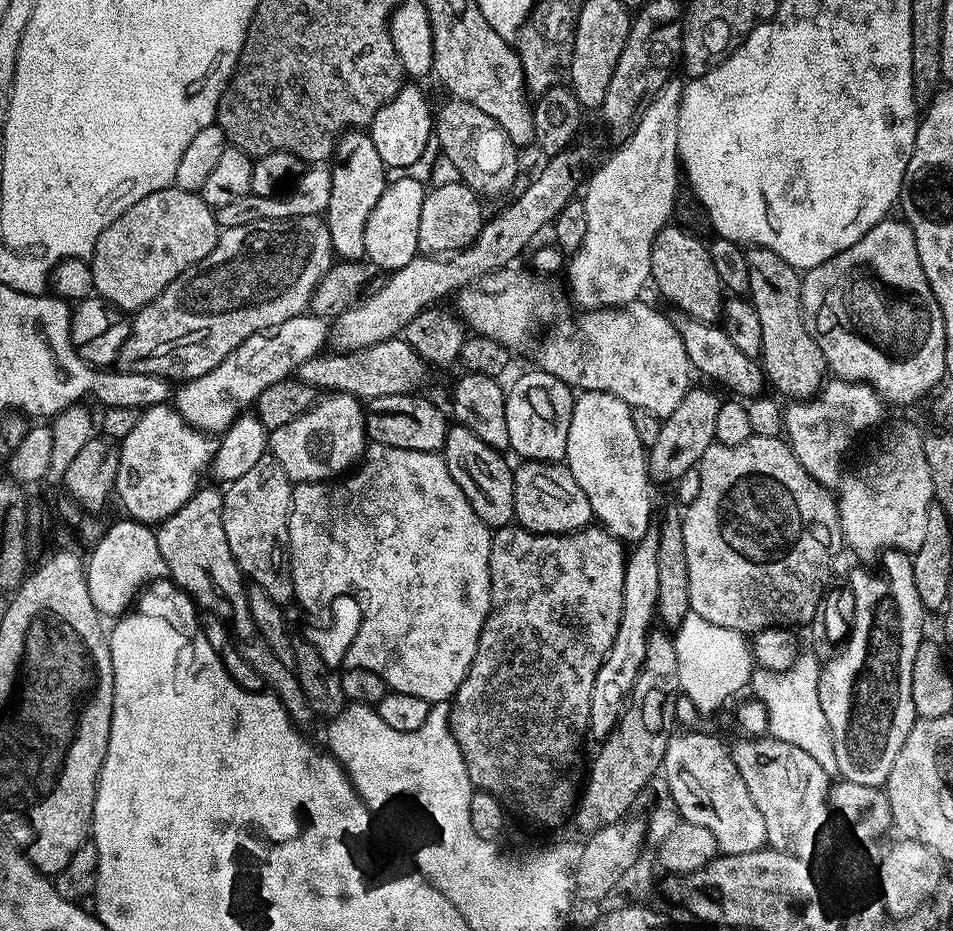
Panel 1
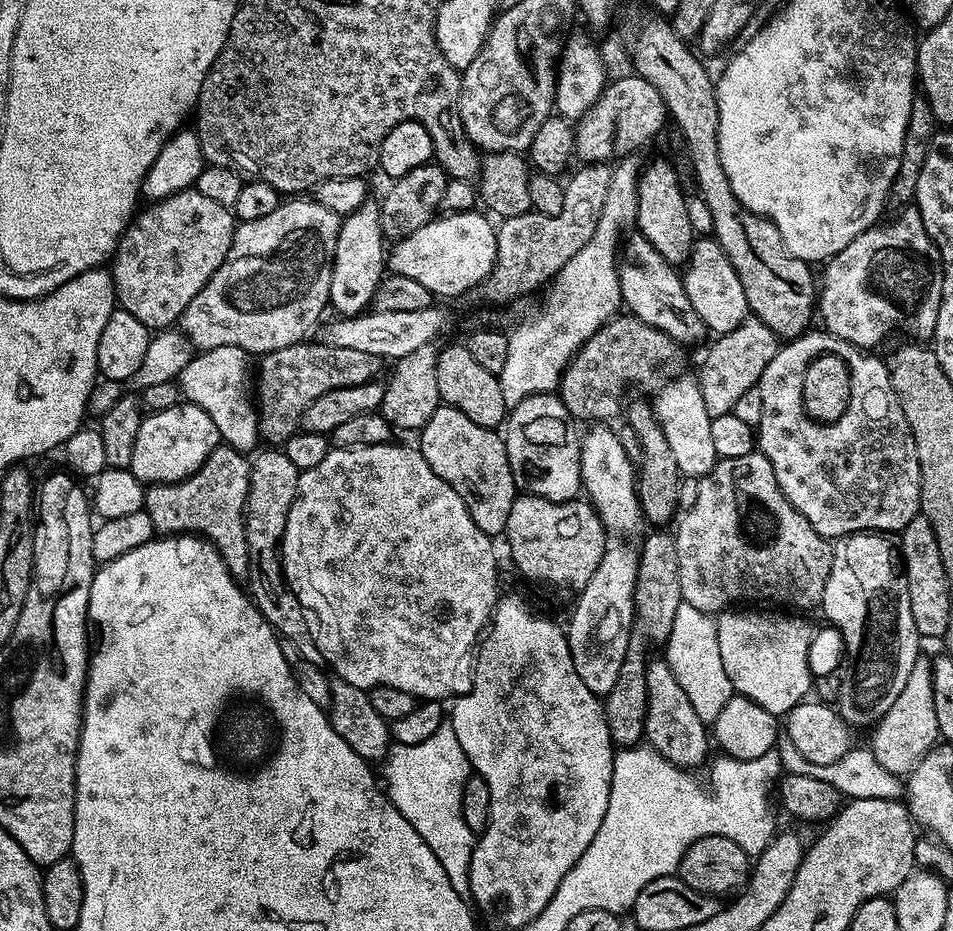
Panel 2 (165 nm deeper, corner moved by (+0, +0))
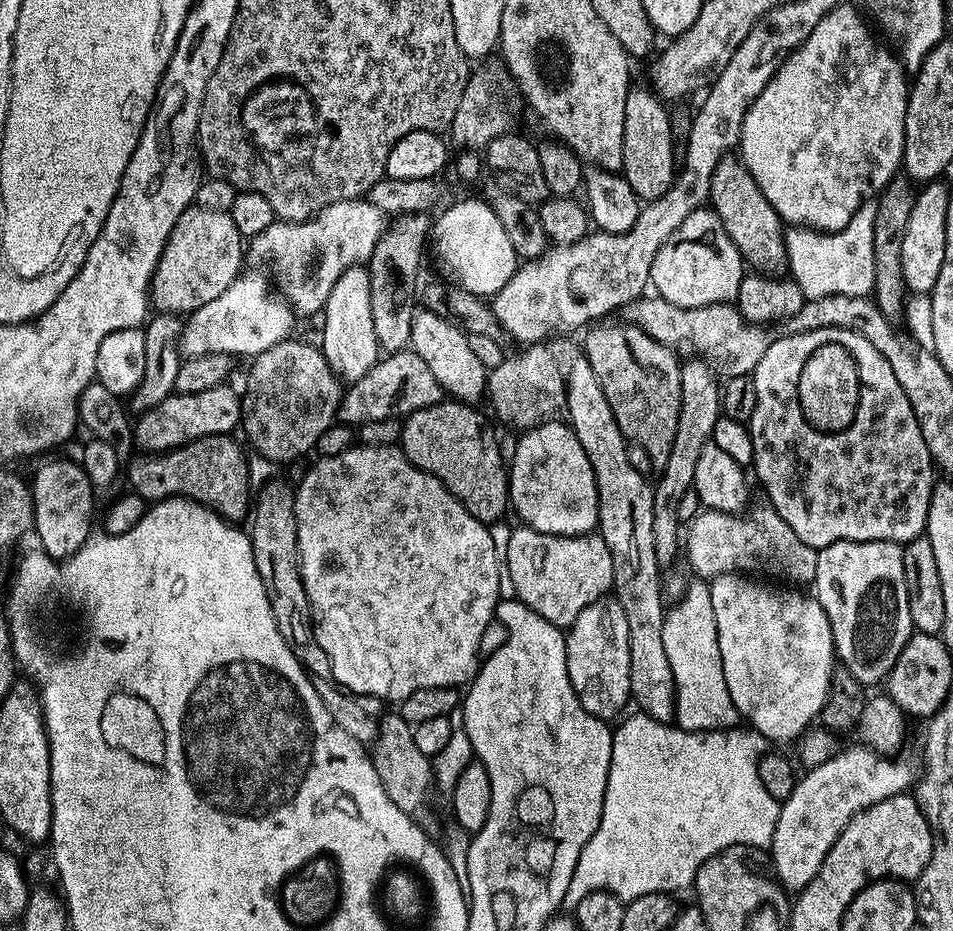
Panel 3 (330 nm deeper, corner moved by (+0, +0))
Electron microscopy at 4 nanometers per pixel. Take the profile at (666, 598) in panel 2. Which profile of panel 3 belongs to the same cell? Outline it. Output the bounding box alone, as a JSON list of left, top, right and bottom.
[652,358,722,566]

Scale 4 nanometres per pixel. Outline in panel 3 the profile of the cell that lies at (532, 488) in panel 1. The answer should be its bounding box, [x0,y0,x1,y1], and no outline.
[506,526,614,630]

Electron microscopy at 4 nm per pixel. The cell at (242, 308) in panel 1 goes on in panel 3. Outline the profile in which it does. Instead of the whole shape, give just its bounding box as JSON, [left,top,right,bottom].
[246,199,385,317]

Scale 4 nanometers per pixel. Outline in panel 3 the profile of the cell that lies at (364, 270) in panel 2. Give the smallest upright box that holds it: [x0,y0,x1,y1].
[321,265,380,384]

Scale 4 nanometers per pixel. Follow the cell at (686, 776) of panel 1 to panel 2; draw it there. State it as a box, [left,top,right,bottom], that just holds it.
[644,659,710,770]

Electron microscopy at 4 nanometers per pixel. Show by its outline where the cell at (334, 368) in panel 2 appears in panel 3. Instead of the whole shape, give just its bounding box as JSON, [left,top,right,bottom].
[241,338,343,464]

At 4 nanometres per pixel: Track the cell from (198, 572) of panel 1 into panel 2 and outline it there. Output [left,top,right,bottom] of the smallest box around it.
[143,446,250,582]

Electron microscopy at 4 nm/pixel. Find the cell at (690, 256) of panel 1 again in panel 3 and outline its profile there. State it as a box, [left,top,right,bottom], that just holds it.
[622,87,678,201]

